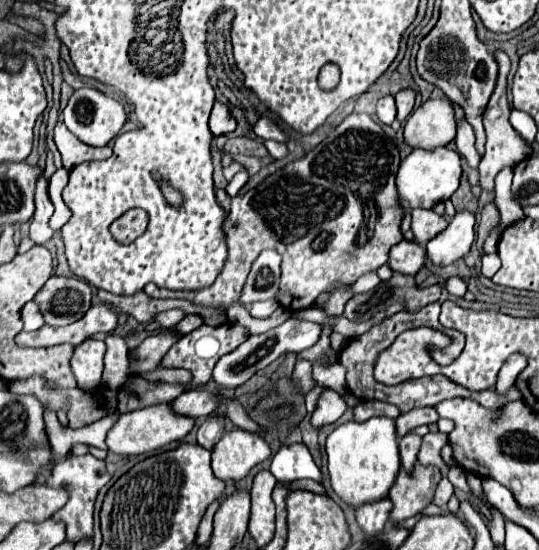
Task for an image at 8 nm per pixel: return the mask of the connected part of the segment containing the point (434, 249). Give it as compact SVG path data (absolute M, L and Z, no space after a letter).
M458 211L448 227L428 241L428 259L434 265L450 265L462 259L474 241L474 213Z

